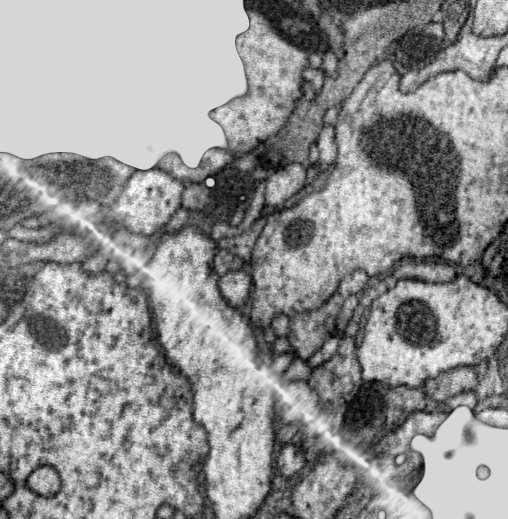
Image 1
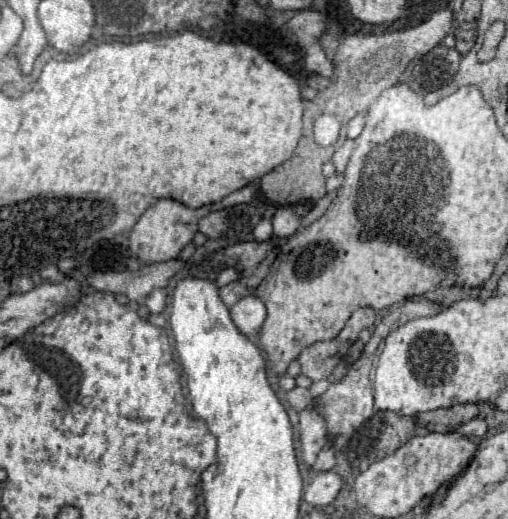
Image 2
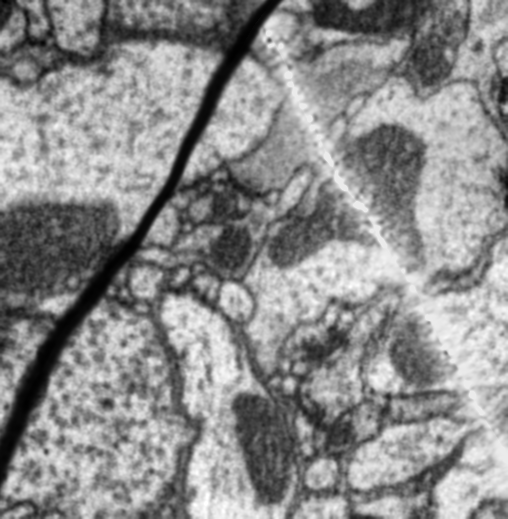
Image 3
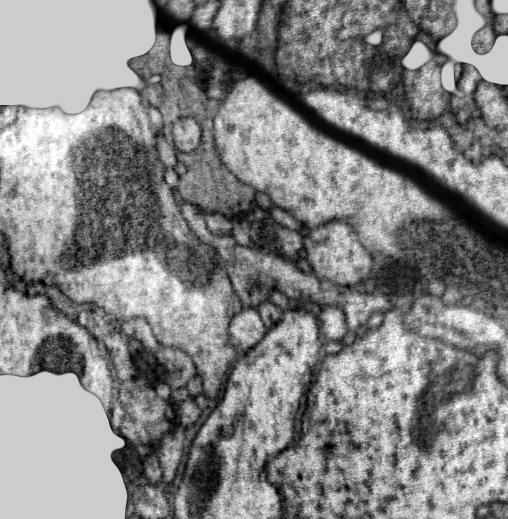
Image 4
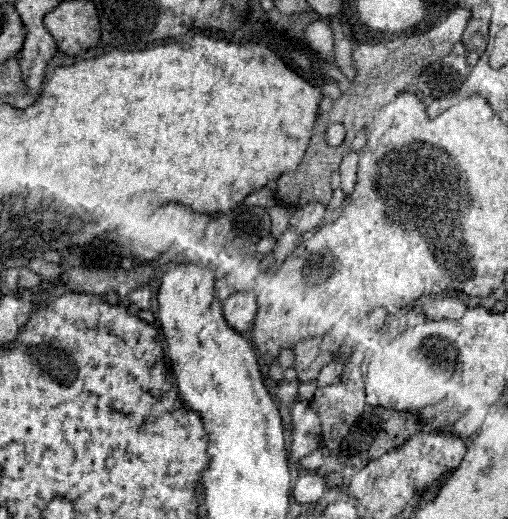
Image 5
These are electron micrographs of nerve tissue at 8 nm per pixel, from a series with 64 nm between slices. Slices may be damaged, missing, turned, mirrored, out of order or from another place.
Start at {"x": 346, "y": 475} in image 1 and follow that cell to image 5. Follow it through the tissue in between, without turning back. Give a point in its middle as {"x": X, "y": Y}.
{"x": 339, "y": 518}

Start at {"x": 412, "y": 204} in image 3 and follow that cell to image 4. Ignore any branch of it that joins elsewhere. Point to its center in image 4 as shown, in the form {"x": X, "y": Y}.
{"x": 76, "y": 184}

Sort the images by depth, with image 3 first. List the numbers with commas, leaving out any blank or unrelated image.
3, 4, 2, 5, 1

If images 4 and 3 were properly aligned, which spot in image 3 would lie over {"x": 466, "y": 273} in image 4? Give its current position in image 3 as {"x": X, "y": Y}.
{"x": 59, "y": 258}

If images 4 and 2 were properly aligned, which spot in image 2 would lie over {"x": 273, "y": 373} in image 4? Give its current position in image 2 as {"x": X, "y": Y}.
{"x": 217, "y": 351}

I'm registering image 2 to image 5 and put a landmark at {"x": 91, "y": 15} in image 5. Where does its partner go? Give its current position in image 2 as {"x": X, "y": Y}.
{"x": 83, "y": 11}

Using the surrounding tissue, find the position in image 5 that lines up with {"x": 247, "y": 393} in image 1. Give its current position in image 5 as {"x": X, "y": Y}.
{"x": 259, "y": 427}

